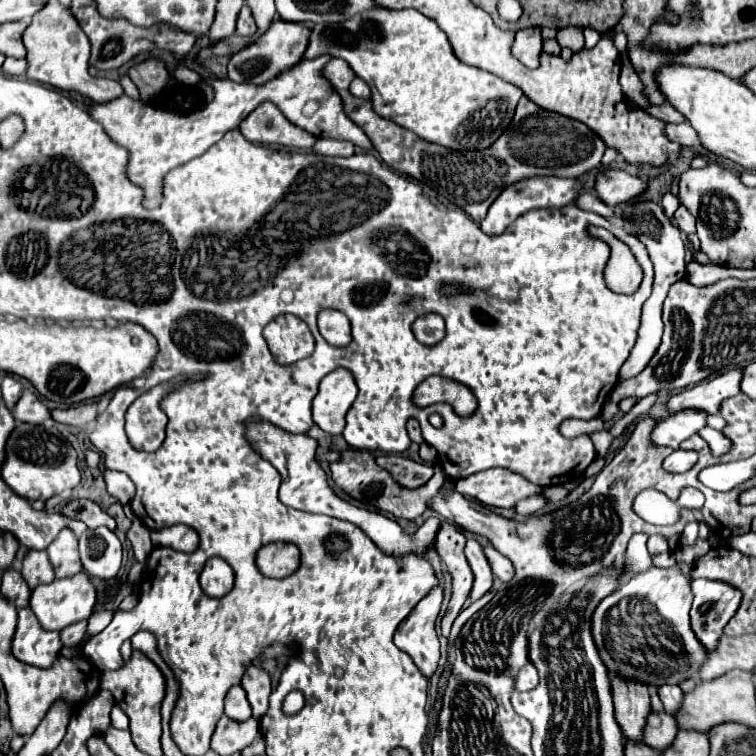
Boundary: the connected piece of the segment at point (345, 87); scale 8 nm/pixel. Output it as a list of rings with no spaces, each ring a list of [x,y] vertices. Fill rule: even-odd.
[[[333,59],[325,65],[323,75],[331,81],[341,95],[345,113],[355,121],[375,145],[381,159],[395,171],[407,173],[417,181],[427,183],[439,195],[455,203],[473,221],[481,223],[495,197],[511,183],[531,175],[557,175],[557,177],[581,177],[583,173],[599,167],[605,143],[583,123],[567,119],[565,115],[541,109],[529,99],[519,99],[513,123],[509,129],[485,151],[455,151],[437,143],[429,143],[417,137],[413,131],[399,127],[393,121],[379,117],[371,101],[357,99],[349,93],[349,83],[355,79],[353,69],[343,59]]]

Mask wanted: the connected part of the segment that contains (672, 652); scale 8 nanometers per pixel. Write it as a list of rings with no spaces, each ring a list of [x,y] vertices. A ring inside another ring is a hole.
[[[653,567],[645,573],[631,577],[617,591],[613,591],[613,595],[607,595],[597,605],[597,611],[593,611],[593,641],[597,643],[597,651],[605,667],[609,667],[609,673],[621,675],[621,679],[633,679],[637,683],[653,687],[661,687],[661,683],[677,685],[679,681],[697,675],[707,651],[691,629],[689,609],[693,595],[689,583],[691,581],[677,567]]]

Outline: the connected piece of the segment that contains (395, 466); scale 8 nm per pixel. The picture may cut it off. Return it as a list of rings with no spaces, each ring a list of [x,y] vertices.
[[[379,455],[375,461],[383,469],[387,469],[395,477],[397,483],[401,483],[407,489],[421,487],[433,475],[431,465],[423,465],[401,455]]]

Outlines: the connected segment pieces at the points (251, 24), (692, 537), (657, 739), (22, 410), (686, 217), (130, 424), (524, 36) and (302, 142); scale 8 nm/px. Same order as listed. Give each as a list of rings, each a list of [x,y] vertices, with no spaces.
[[[245,5],[239,13],[239,19],[237,19],[237,35],[253,35],[255,33],[255,19],[251,15],[251,9]]]
[[[691,522],[687,524],[685,527],[685,533],[683,533],[683,539],[681,539],[681,543],[685,545],[693,545],[697,540],[699,532],[699,523]]]
[[[665,711],[649,713],[643,743],[653,747],[655,751],[665,751],[665,747],[669,747],[669,743],[673,743],[677,731],[679,731],[677,721],[671,715],[667,715]]]
[[[23,391],[21,399],[13,407],[13,417],[15,421],[23,421],[23,423],[43,423],[51,415],[49,409],[33,393]]]
[[[680,204],[677,211],[675,211],[675,221],[677,221],[677,225],[679,225],[679,229],[681,229],[683,233],[687,233],[687,235],[695,233],[695,219],[693,219],[693,215],[691,215],[682,204]]]
[[[175,377],[165,385],[157,385],[151,391],[143,393],[129,409],[127,409],[127,437],[135,449],[155,451],[161,447],[165,439],[167,415],[161,411],[161,399],[173,391],[173,387],[183,385],[187,379]]]
[[[529,27],[516,32],[513,43],[513,55],[526,67],[536,69],[541,53],[541,29]]]
[[[261,103],[245,121],[241,121],[239,131],[245,139],[263,145],[285,145],[297,149],[311,149],[317,141],[309,131],[289,123],[285,115],[273,103]]]

